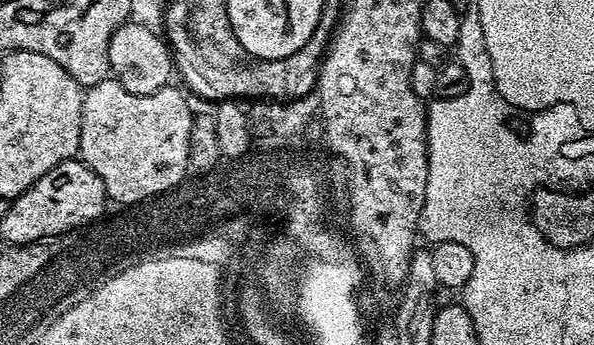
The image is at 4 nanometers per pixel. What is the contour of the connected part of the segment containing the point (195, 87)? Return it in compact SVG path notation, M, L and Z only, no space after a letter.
M166 22L163 33L174 59L174 70L184 77L191 93L219 104L225 100L270 100L273 94L284 94L284 66L270 66L266 60L248 60L248 70L212 70L212 66L204 66L204 62L196 62L196 50L192 50L192 42L188 42L188 34L184 34L184 26L170 26Z

